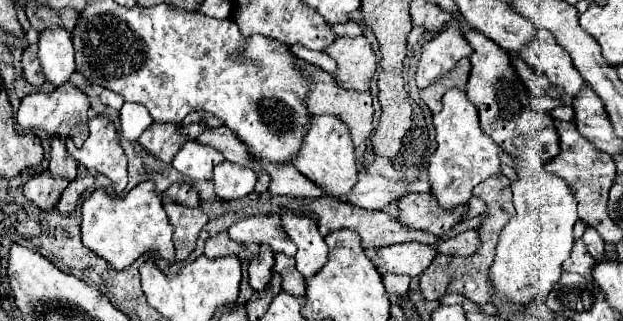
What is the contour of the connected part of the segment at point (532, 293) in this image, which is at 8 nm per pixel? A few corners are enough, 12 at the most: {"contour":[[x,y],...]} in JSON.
{"contour":[[513,158],[515,216],[491,264],[495,302],[547,296],[573,246],[561,176]]}

